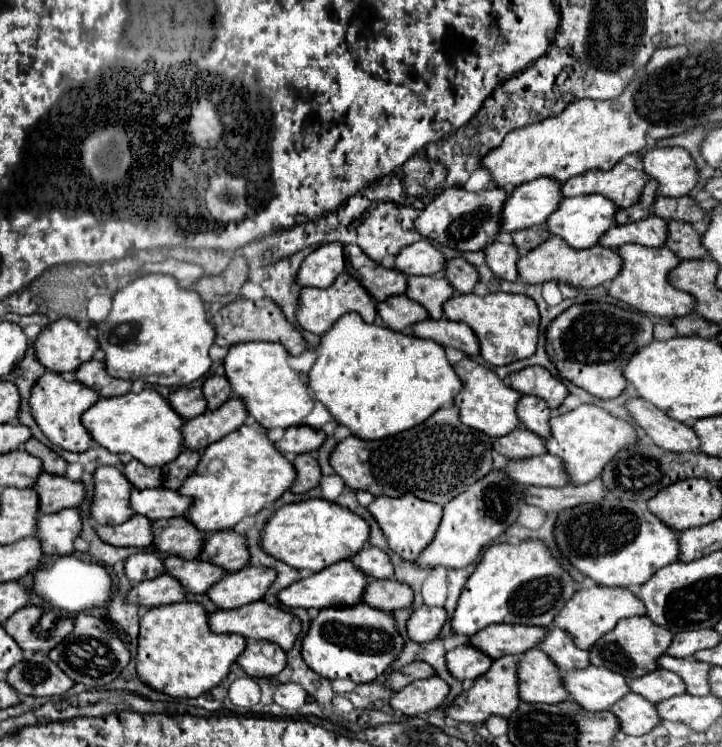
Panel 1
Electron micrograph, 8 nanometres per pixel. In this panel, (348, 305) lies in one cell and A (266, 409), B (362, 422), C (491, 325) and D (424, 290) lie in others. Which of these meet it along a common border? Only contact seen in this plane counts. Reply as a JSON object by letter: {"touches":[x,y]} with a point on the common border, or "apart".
{"A":"apart","B":{"touches":[346,313]},"C":"apart","D":"apart"}

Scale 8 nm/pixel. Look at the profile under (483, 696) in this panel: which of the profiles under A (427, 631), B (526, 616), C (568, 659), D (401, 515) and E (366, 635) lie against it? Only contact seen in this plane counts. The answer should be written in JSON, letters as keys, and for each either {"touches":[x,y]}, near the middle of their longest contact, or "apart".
{"A":"apart","B":"apart","C":"apart","D":"apart","E":"apart"}

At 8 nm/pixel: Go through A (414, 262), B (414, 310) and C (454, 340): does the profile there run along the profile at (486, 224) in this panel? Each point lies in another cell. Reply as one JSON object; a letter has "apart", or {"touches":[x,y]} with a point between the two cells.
{"A":{"touches":[429,240]},"B":"apart","C":"apart"}

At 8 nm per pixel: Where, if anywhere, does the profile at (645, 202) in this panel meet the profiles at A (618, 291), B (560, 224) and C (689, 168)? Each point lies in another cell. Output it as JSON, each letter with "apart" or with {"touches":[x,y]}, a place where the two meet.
{"A":"apart","B":{"touches":[613,217]},"C":{"touches":[655,181]}}

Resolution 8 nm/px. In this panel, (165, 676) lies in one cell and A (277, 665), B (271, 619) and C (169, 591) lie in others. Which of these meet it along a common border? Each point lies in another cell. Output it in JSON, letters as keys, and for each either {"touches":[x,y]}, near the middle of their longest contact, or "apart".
{"A":{"touches":[241,652]},"B":{"touches":[223,633]},"C":{"touches":[162,604]}}

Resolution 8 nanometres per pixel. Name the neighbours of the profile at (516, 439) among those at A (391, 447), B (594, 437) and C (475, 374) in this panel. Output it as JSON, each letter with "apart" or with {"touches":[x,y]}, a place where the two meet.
{"A":{"touches":[492,445]},"B":{"touches":[544,446]},"C":{"touches":[507,433]}}

